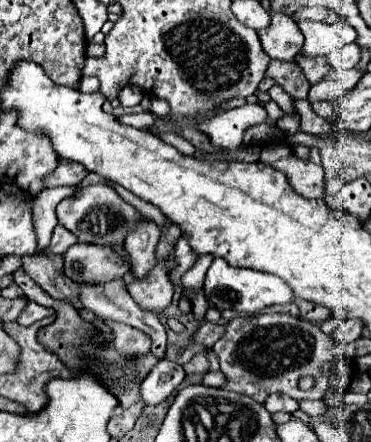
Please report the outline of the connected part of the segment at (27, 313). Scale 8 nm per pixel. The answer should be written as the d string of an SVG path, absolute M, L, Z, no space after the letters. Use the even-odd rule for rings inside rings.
M28 299L16 321L26 327L26 325L32 325L32 323L44 319L44 317L50 317L52 313L54 313L54 309L46 309L46 307L42 307L42 305L38 305L38 303L34 303L34 301Z

